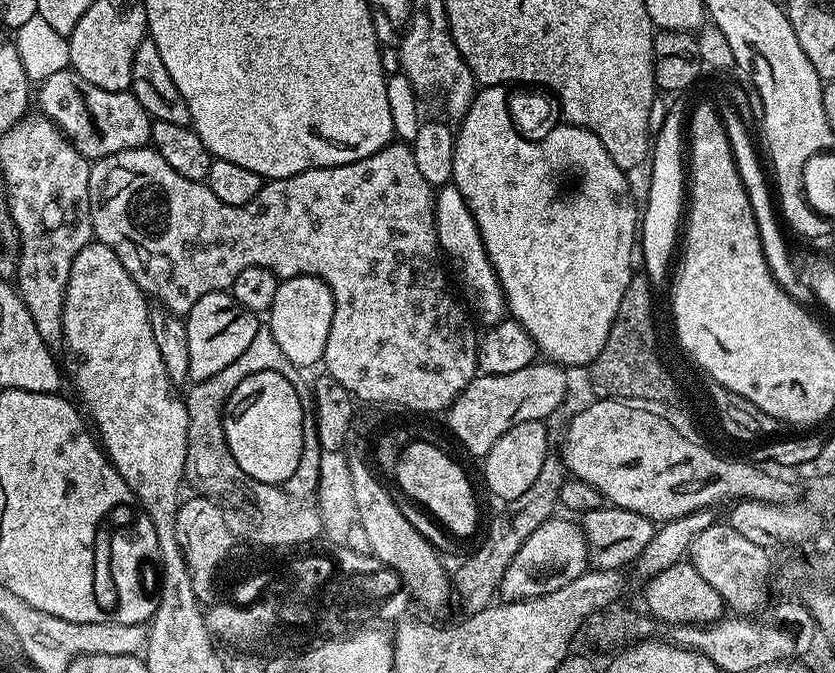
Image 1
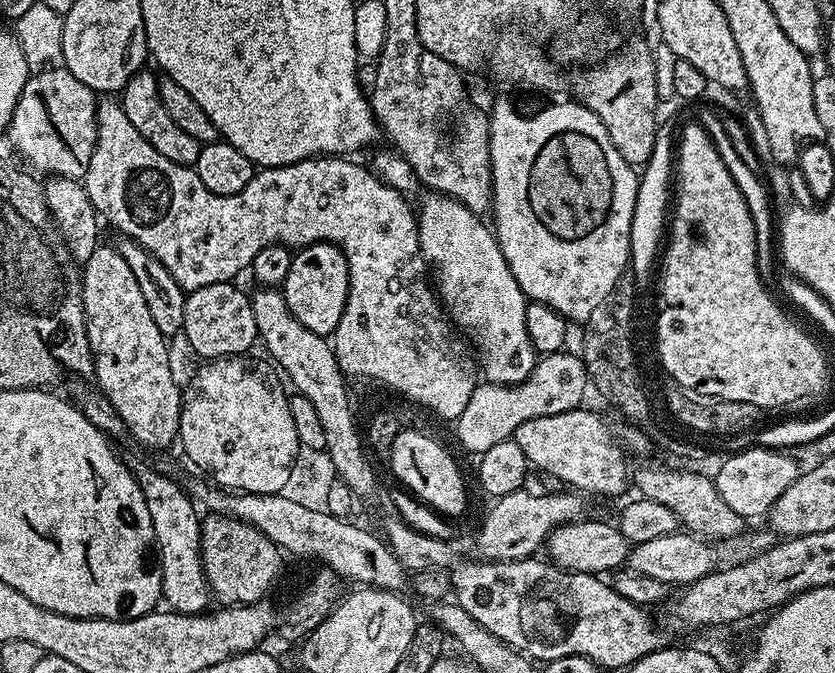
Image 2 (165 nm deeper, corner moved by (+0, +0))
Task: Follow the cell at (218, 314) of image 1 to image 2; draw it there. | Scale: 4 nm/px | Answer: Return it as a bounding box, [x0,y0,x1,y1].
[183,283,258,361]

